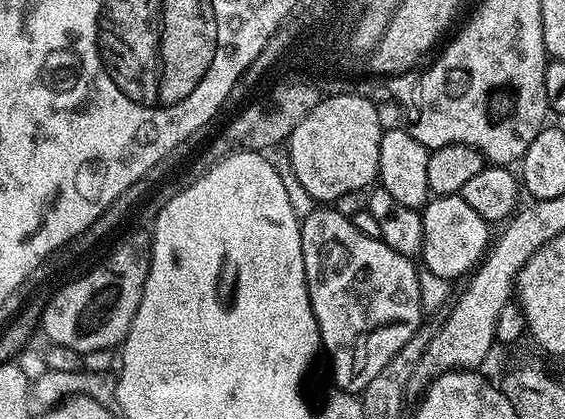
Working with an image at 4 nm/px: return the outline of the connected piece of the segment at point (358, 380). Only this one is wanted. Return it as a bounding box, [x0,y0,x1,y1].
[300,208,424,395]

